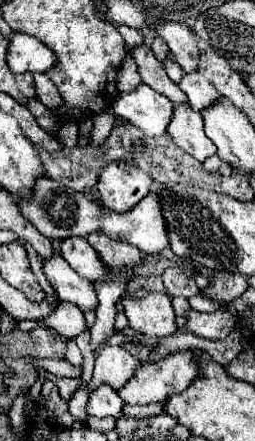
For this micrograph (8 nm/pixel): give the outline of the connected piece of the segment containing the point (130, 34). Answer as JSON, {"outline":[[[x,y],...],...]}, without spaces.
{"outline":[[[116,23],[114,25],[116,29],[118,29],[118,33],[122,35],[124,41],[126,41],[126,47],[134,47],[134,45],[140,45],[140,43],[144,43],[144,37],[136,31],[136,29],[128,29],[128,27],[124,27],[122,23]]]}

